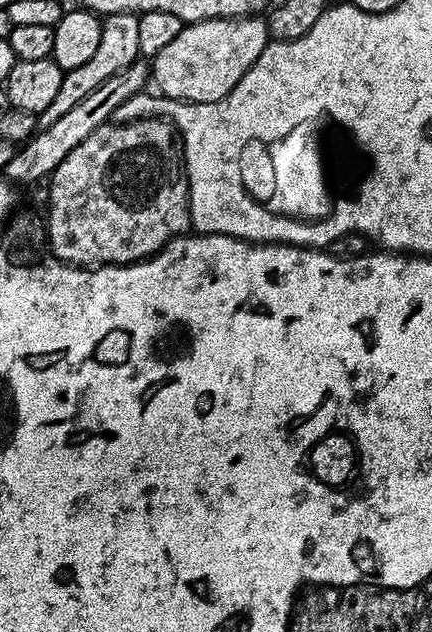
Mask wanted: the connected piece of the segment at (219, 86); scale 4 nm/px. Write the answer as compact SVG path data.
M237 16L234 20L202 20L198 24L187 24L182 27L180 34L160 54L152 57L152 80L158 83L158 88L163 97L189 102L191 104L203 104L204 102L216 102L224 98L244 78L246 71L253 66L256 58L266 49L268 33L265 19L258 16Z

